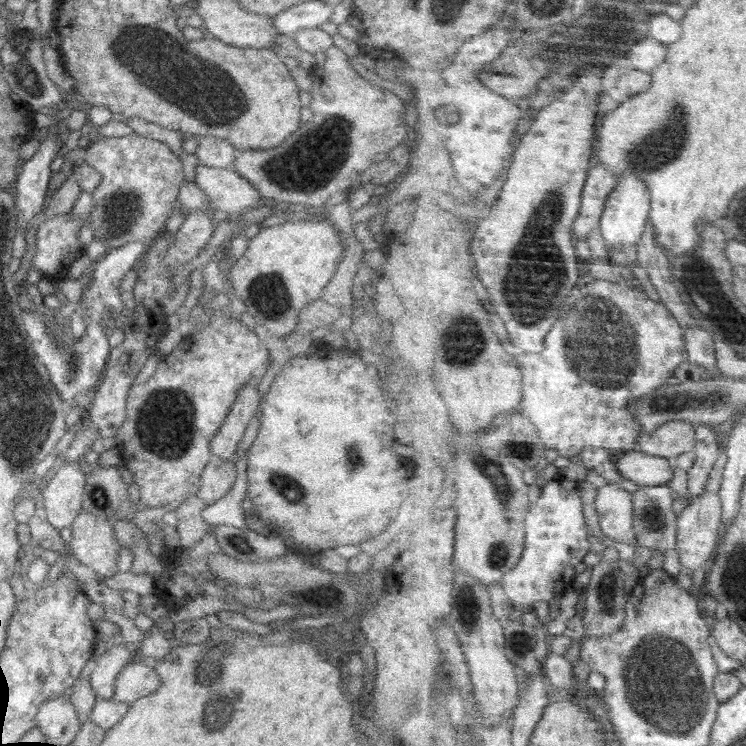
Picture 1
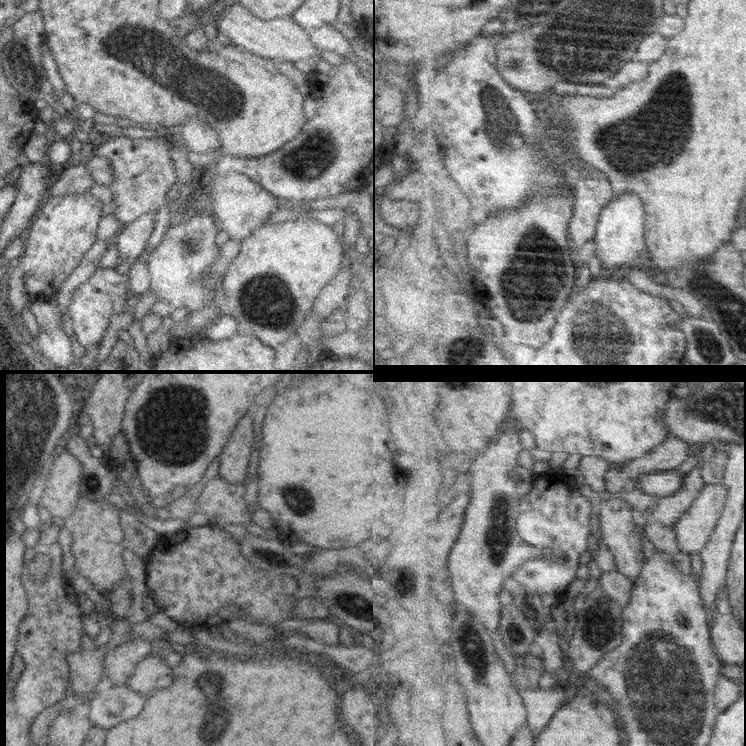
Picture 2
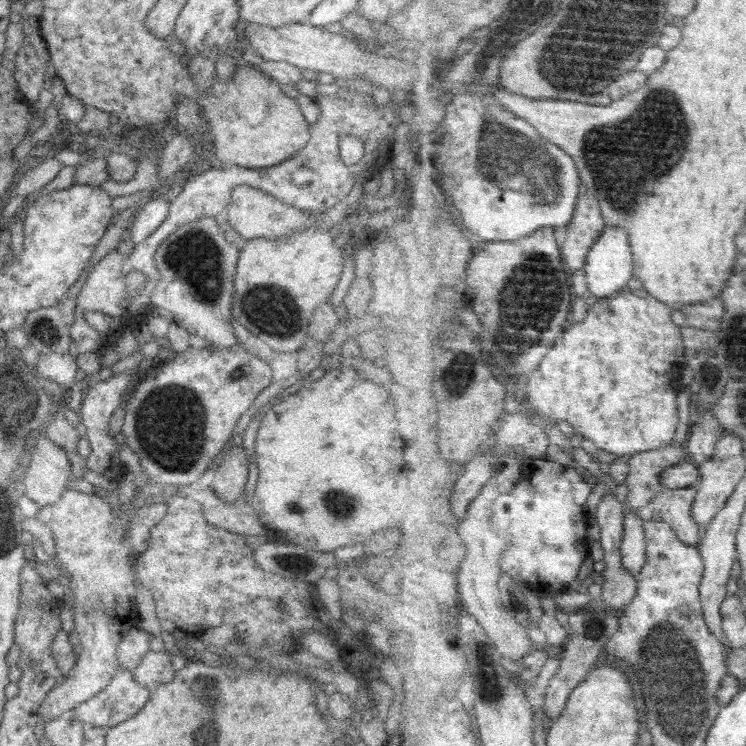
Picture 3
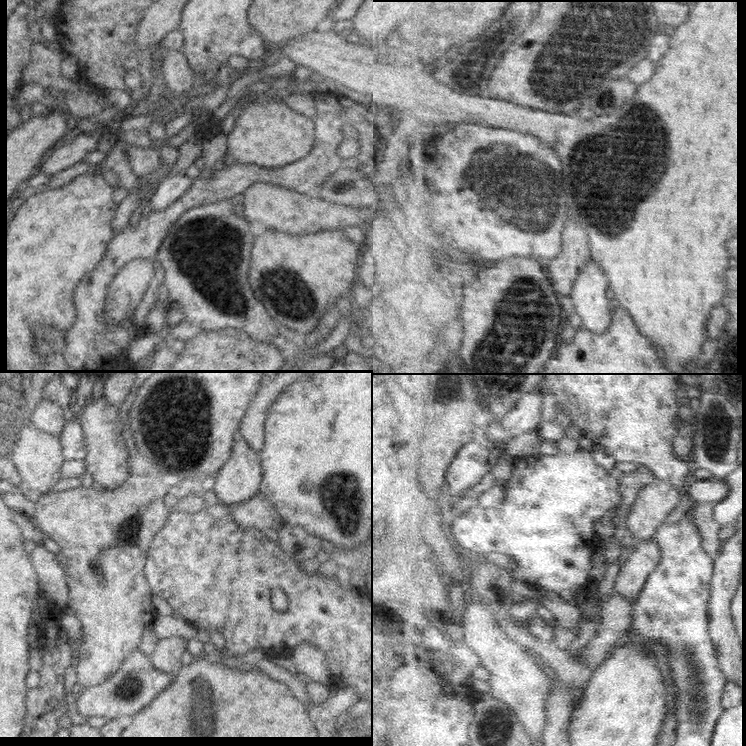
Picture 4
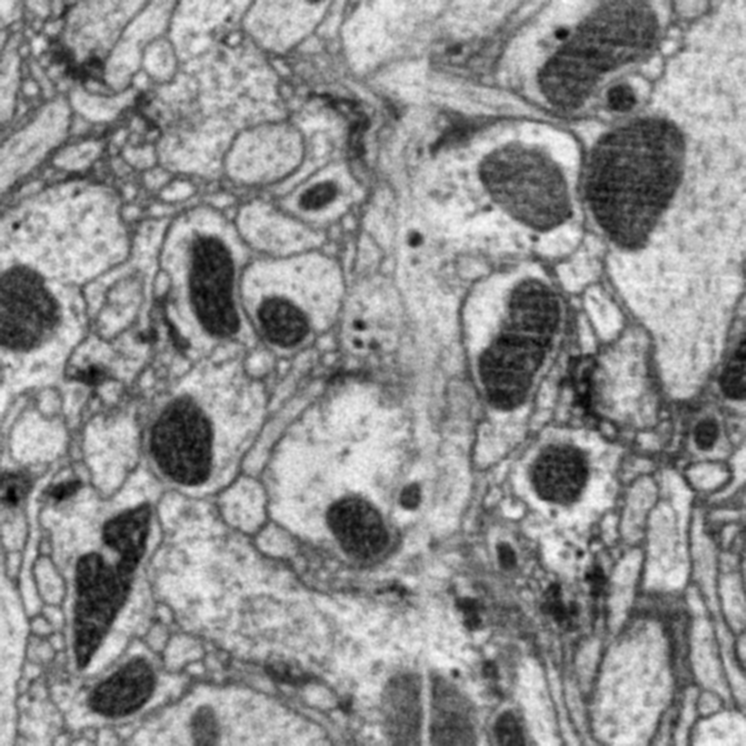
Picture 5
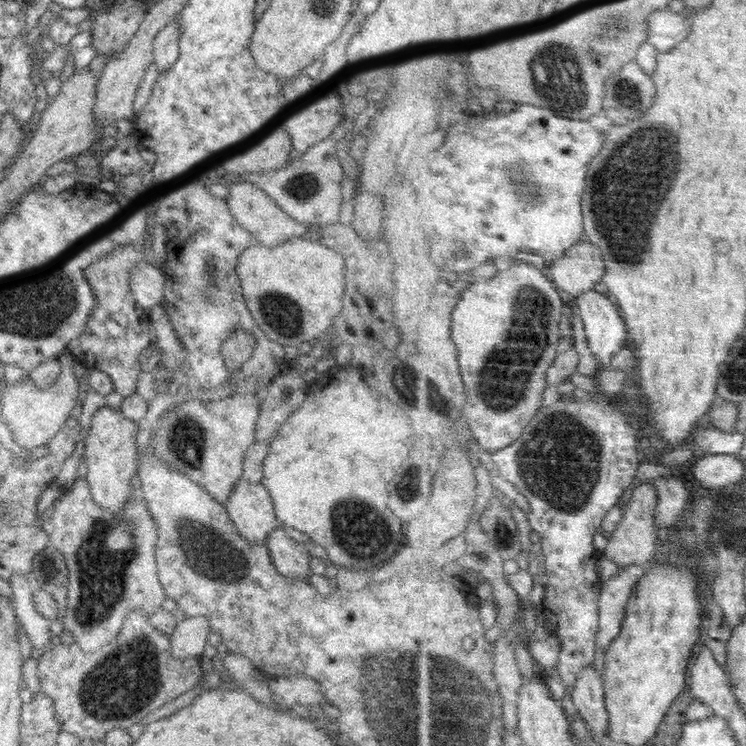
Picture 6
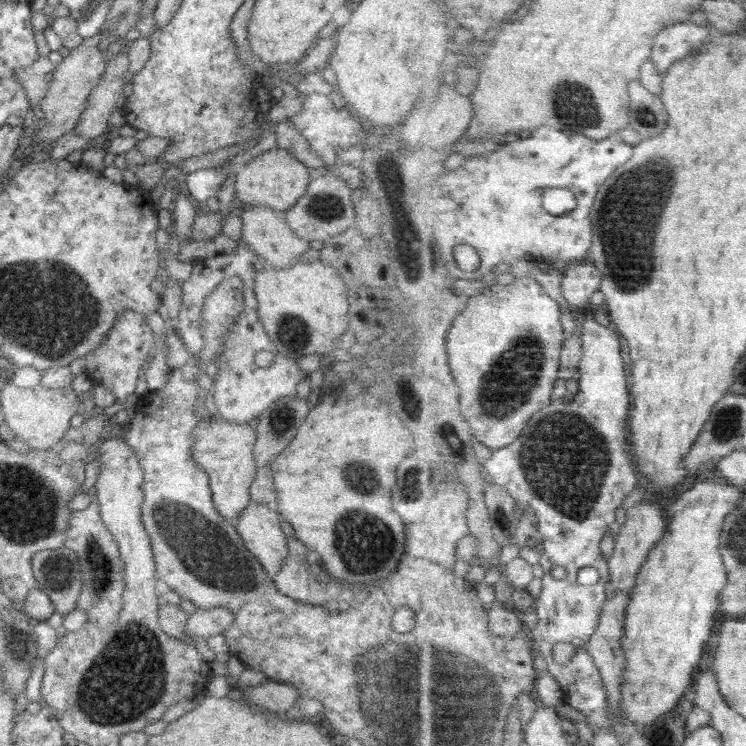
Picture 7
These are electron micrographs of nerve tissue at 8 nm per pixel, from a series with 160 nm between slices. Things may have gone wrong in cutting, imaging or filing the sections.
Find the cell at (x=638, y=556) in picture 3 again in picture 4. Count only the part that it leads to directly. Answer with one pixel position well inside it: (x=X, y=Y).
(x=639, y=567)

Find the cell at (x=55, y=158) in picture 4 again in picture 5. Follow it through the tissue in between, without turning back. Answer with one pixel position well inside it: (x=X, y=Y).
(x=78, y=157)

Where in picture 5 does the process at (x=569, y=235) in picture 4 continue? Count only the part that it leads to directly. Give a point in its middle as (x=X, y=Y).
(x=589, y=264)

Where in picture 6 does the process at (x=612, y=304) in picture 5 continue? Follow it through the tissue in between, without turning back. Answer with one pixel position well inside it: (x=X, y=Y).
(x=606, y=331)

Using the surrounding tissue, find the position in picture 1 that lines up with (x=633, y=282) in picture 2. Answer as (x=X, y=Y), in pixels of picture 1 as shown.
(x=631, y=291)

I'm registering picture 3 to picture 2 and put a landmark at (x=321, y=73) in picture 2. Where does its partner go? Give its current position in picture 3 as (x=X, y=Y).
(x=322, y=76)

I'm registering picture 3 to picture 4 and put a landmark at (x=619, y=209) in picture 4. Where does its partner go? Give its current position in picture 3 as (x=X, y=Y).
(x=634, y=202)

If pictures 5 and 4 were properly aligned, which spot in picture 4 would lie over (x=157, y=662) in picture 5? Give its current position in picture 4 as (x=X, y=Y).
(x=161, y=654)

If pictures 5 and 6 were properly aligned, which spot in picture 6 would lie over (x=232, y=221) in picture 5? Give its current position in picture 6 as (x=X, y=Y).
(x=223, y=201)

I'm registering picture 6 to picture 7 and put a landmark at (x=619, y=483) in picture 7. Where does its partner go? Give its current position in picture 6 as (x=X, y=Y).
(x=618, y=480)

